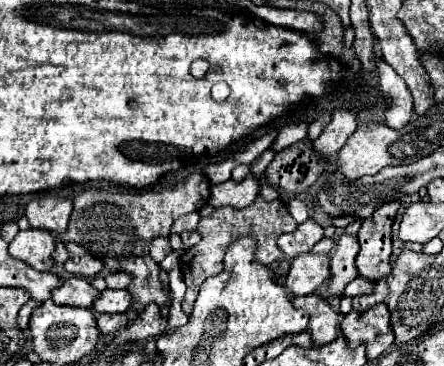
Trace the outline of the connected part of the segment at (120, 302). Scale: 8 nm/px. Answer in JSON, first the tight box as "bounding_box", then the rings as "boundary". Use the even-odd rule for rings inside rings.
{"bounding_box":[94,289,132,313],"boundary":[[[106,289],[102,291],[100,299],[94,303],[94,311],[96,313],[124,313],[132,303],[132,295],[122,289],[122,291],[114,291],[114,289]]]}

